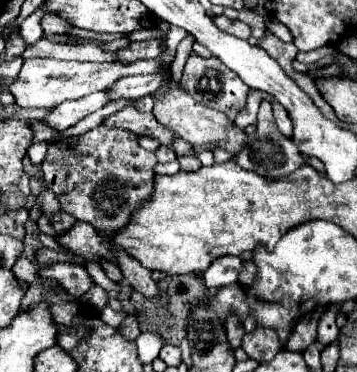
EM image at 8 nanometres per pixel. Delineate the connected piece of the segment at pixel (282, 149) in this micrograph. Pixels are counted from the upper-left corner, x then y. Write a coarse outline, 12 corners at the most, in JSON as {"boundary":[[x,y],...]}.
{"boundary":[[261,102],[255,132],[235,162],[259,176],[287,178],[305,164]]}

